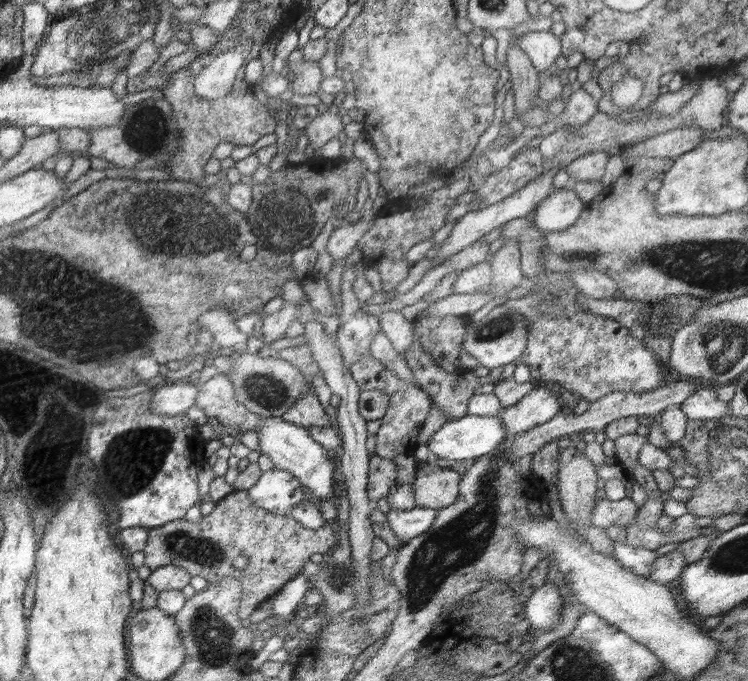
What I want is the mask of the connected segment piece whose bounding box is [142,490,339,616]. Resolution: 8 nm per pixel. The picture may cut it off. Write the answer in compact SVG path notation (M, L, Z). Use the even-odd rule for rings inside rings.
M247 490L233 491L216 502L215 509L207 516L198 521L184 519L174 520L171 523L149 529L146 546L142 549L145 556L145 565L151 571L157 568L173 564L185 568L190 576L203 576L208 584L218 583L220 579L234 578L244 588L245 616L250 616L263 602L271 600L280 593L282 586L302 570L304 562L310 560L312 554L325 555L332 551L339 540L335 523L328 521L324 526L317 529L309 529L299 522L290 520L286 515L277 515L260 508L252 500ZM237 556L246 556L248 564L244 568L235 568L234 559Z

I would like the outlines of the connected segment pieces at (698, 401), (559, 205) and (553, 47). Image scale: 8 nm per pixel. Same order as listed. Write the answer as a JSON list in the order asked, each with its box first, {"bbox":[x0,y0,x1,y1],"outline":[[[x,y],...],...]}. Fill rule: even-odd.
[{"bbox":[679,386,729,420],"outline":[[[700,386],[679,405],[690,420],[716,420],[729,416],[729,402],[718,399],[715,389]]]},{"bbox":[532,189,585,233],"outline":[[[570,189],[554,190],[537,205],[532,222],[545,233],[566,230],[579,220],[584,208],[585,202]]]},{"bbox":[517,31,562,72],"outline":[[[551,31],[527,32],[517,40],[517,46],[530,57],[538,72],[553,69],[554,60],[562,53],[562,41]]]}]

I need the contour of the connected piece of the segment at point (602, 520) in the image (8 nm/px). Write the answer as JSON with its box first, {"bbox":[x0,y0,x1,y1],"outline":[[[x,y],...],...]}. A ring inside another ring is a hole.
{"bbox":[591,497,639,528],"outline":[[[630,497],[613,501],[610,499],[597,499],[593,508],[591,524],[600,528],[612,526],[626,526],[638,518],[639,507]]]}

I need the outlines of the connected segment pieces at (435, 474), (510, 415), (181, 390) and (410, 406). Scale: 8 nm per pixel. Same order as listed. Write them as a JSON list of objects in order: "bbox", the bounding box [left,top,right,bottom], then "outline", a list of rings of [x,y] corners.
[{"bbox":[412,461,462,509],"outline":[[[425,461],[415,476],[412,486],[418,507],[443,509],[459,498],[462,476],[456,470]]]},{"bbox":[499,383,561,439],"outline":[[[537,383],[536,388],[514,406],[503,407],[499,419],[505,428],[506,439],[532,430],[560,413],[561,404],[556,389],[557,385],[551,383]]]},{"bbox":[151,381,198,415],"outline":[[[160,381],[153,384],[153,389],[151,408],[156,413],[182,415],[197,402],[198,390],[190,381]]]},{"bbox":[350,357,431,460],"outline":[[[371,357],[364,358],[360,364],[352,364],[350,371],[362,391],[384,392],[390,402],[386,414],[381,418],[382,424],[376,433],[378,456],[394,460],[398,454],[414,454],[414,450],[418,447],[418,436],[422,434],[424,423],[431,410],[431,397],[420,387],[404,382],[391,369],[388,369],[387,365]]]}]

